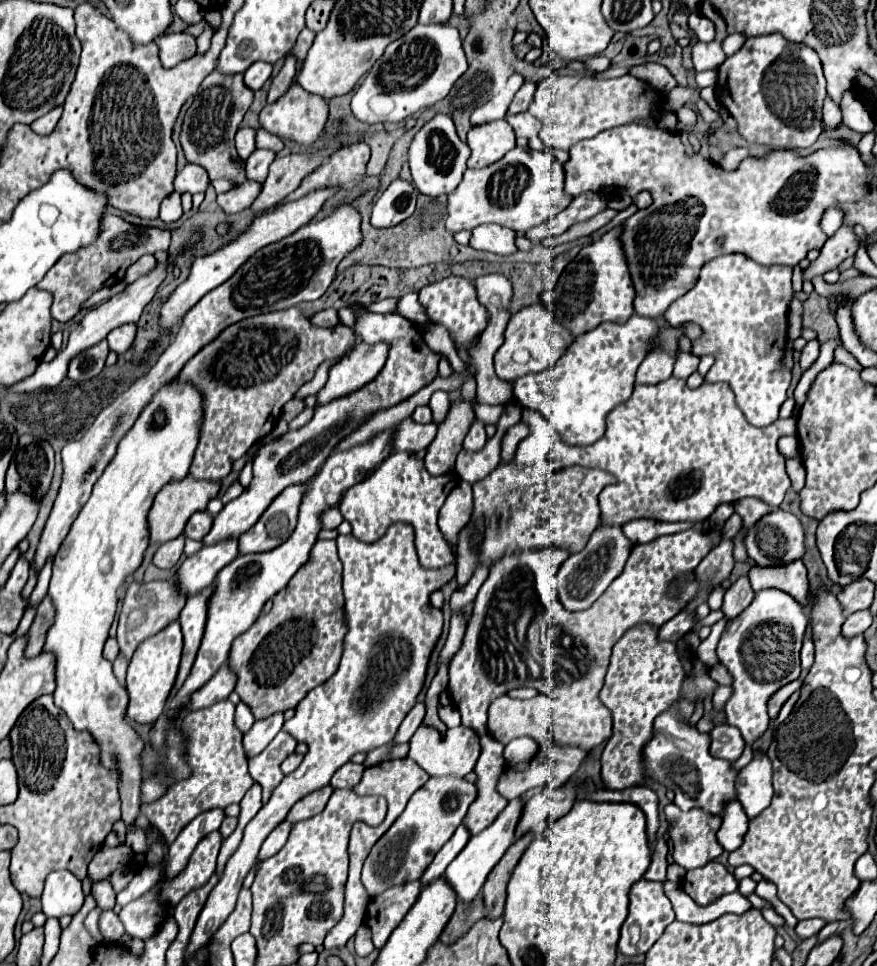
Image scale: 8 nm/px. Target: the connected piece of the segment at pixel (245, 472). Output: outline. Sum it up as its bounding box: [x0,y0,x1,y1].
[238,444,258,488]

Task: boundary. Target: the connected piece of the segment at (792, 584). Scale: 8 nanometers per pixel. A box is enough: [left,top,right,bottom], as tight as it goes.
[748,560,808,606]

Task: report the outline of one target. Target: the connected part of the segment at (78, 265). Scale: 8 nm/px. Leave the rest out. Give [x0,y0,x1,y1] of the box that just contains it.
[38,214,170,322]

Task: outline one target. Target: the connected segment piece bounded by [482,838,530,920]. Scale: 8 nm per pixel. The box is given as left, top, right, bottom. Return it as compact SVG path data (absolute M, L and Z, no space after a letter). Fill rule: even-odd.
M520 838L508 848L506 854L496 864L496 868L488 874L486 884L482 888L482 898L484 898L484 908L488 920L496 920L504 912L504 896L506 896L506 884L510 880L512 870L516 868L520 856L524 854L526 846L530 844L530 838Z

